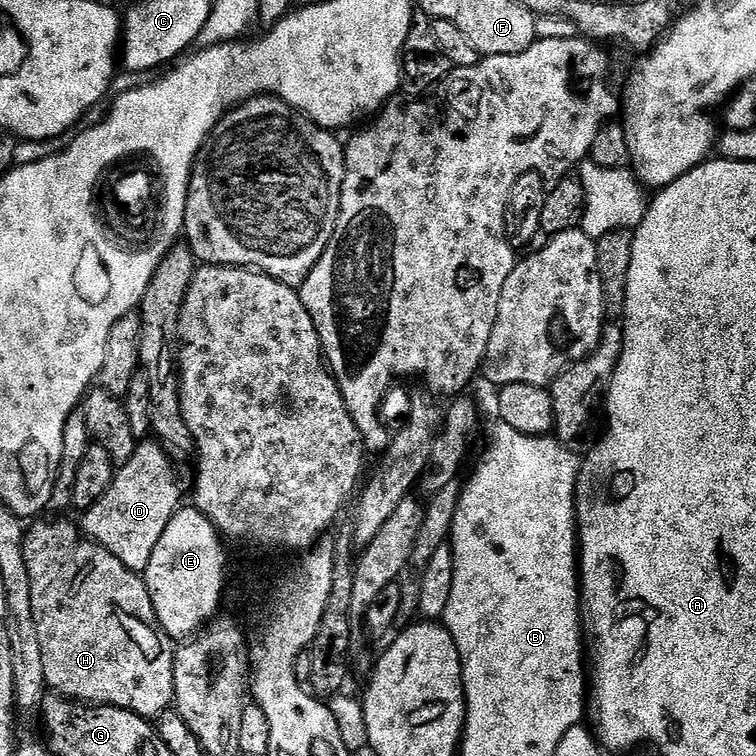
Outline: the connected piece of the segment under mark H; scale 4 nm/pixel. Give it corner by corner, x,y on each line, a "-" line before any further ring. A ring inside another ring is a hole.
52,520
49,524
36,524
33,528
29,527
24,534
24,557
26,558
26,570
30,574
30,606
34,610
34,627
38,629
38,643
42,649
42,667
46,673
46,682
48,688
53,693
59,694
73,702
79,702
85,706
103,706
106,708
121,708
122,710
130,710
134,714
145,718
159,717
160,713
167,712
173,707
174,704
174,670
172,669
172,661
174,659
174,648
171,643
166,639
158,618
154,614
154,602
150,602
150,590
146,586
143,575
138,572
132,572
125,564
118,562
118,558
114,558
114,554
110,554
110,550
106,550
102,545
96,544
93,540
87,539
82,535
81,529
76,528
68,520

